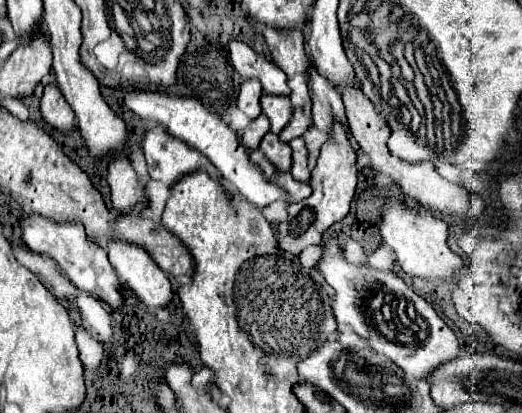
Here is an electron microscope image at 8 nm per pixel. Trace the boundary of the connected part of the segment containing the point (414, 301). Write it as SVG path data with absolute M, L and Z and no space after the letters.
M328 239L322 245L320 261L318 261L318 271L322 273L324 281L334 289L334 299L332 299L332 309L338 325L348 325L352 327L368 345L372 351L386 355L396 367L400 367L406 375L416 377L416 379L428 379L428 375L446 361L452 361L460 353L458 339L454 331L438 317L434 307L426 303L420 295L416 295L396 273L374 269L370 265L352 265L346 261L342 247L338 241Z

